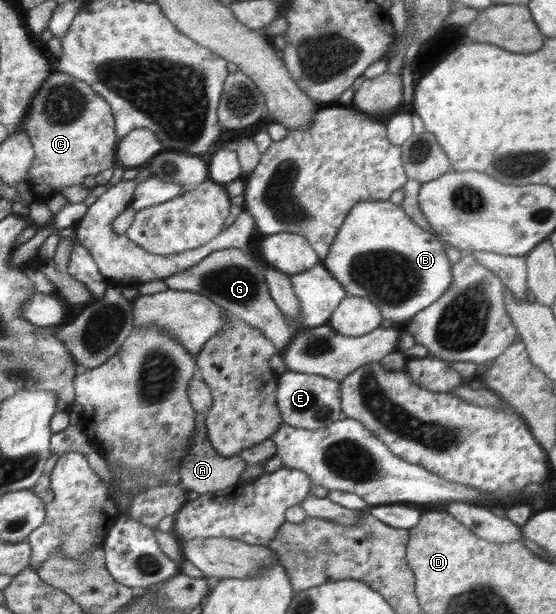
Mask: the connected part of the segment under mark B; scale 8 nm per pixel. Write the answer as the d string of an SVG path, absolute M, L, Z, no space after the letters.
M368 200L354 205L353 210L344 218L321 264L340 282L348 295L367 298L374 306L378 306L384 320L392 320L394 325L402 328L420 310L438 300L452 282L452 263L446 256L442 242L433 233L418 226L400 205L390 200Z

